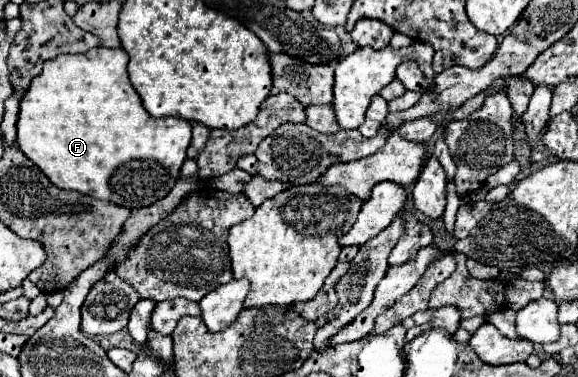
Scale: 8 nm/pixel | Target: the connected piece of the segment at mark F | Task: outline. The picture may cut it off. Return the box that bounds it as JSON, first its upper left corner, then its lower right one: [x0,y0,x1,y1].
[16,47,192,209]

